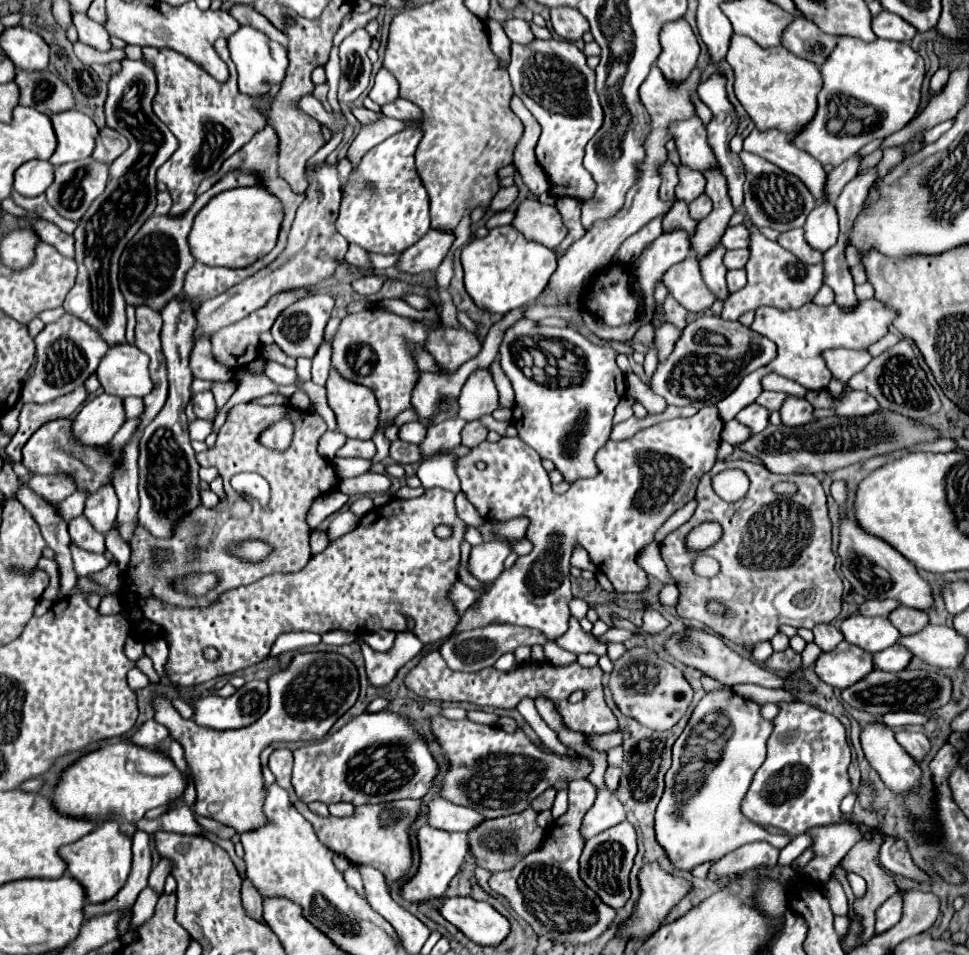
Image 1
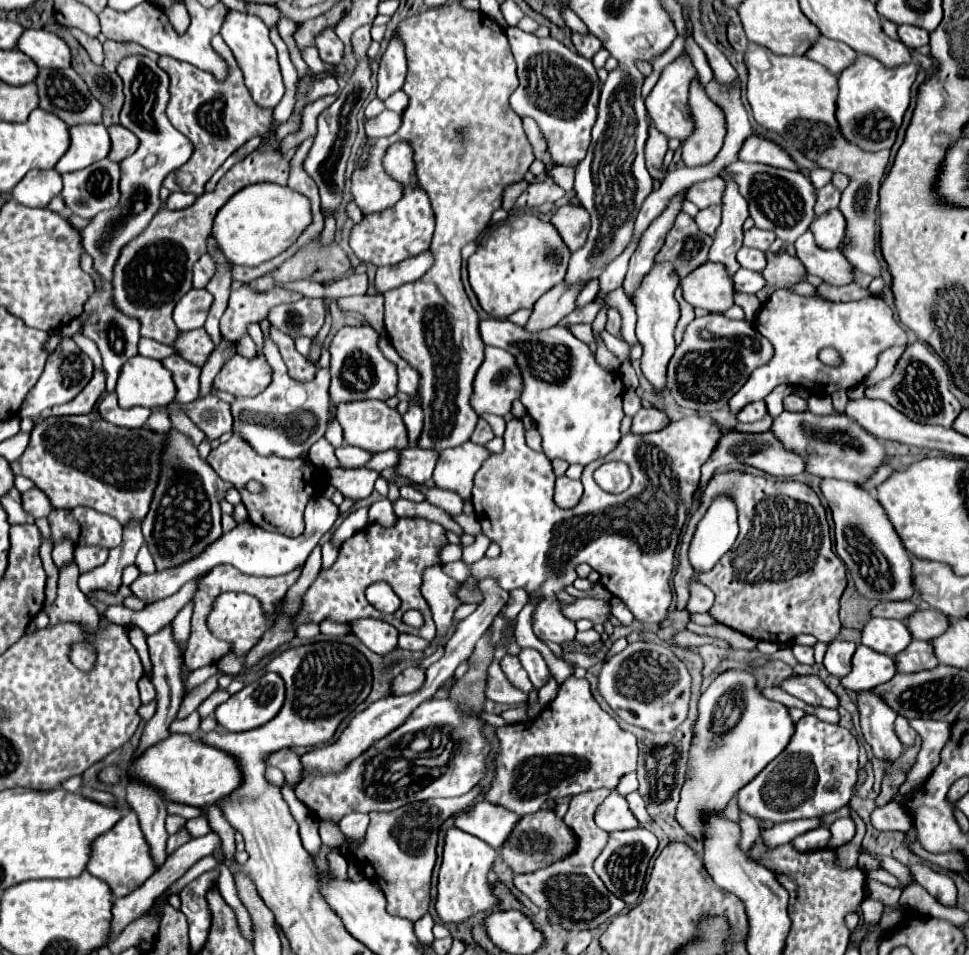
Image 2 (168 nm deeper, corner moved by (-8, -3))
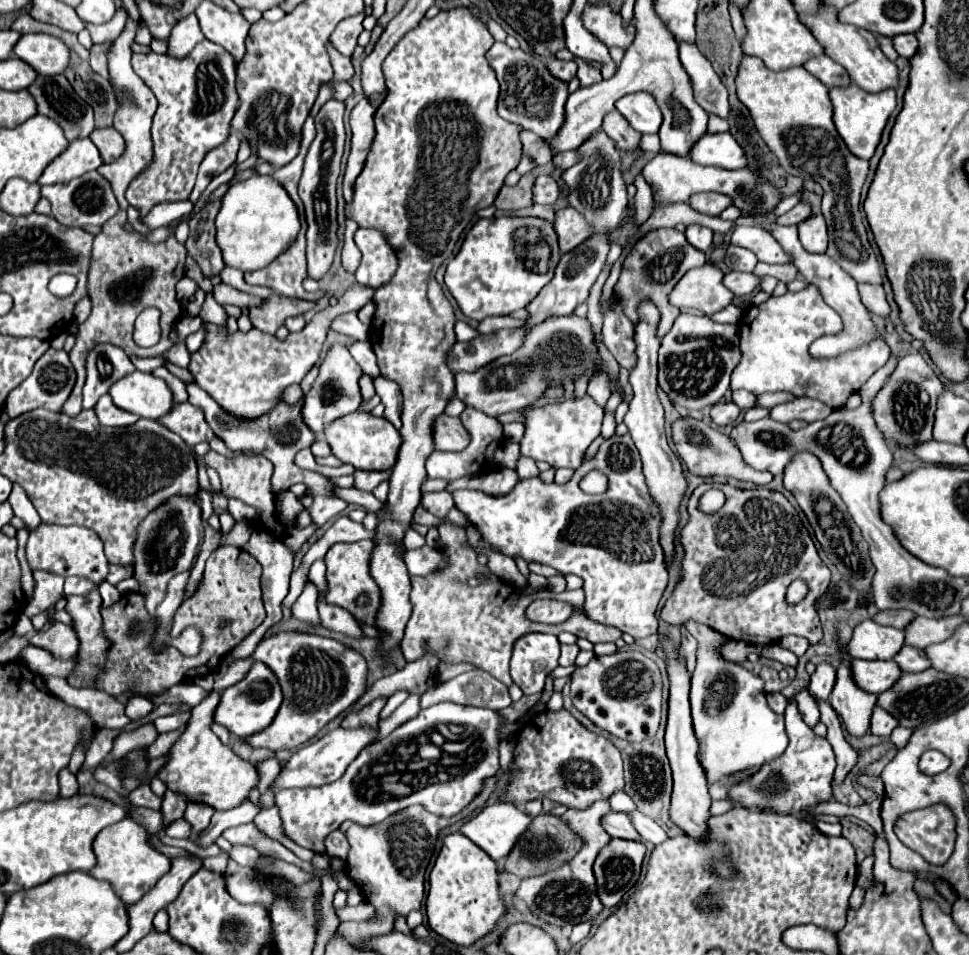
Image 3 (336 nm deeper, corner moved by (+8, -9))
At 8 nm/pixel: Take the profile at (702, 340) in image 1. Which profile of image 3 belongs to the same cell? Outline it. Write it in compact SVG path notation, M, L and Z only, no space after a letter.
M680 314L662 338L658 358L658 386L674 406L702 410L720 402L730 386L730 374L740 362L738 324L716 324L708 316Z

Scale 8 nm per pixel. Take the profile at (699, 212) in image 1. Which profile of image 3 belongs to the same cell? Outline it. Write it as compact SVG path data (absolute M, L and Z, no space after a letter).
M692 224L692 226L688 226L688 230L686 230L686 238L688 238L688 242L690 242L694 248L698 248L698 250L702 250L702 252L708 252L708 250L712 248L714 232L712 232L710 228Z

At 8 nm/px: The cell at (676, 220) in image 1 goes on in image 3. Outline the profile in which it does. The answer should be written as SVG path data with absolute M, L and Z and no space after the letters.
M658 228L658 230L650 232L648 236L644 236L642 240L638 240L630 248L630 252L626 254L626 258L622 262L622 272L618 276L618 282L614 284L612 298L608 302L600 300L600 308L604 310L614 298L618 298L618 302L622 306L622 312L632 322L638 322L640 320L640 314L638 314L640 302L650 300L660 310L660 322L658 322L658 328L656 328L656 336L662 338L670 330L670 326L676 320L676 316L680 314L680 310L668 302L670 290L678 284L678 280L690 268L704 266L704 264L706 264L704 252L698 252L692 244L688 244L686 236L680 230L676 230L676 228Z

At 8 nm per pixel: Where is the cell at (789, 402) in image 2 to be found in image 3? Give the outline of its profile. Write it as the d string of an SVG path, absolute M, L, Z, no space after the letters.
M794 398L786 404L778 404L770 410L770 418L778 422L792 422L792 420L806 420L806 422L816 422L826 418L832 412L830 406L826 406L820 400L814 398Z

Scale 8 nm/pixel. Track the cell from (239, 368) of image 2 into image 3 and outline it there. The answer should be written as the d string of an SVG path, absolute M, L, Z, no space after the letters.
M358 282L352 284L334 306L316 312L300 332L288 334L286 340L278 340L276 336L270 336L258 328L252 328L250 332L228 332L226 326L208 322L204 326L206 340L202 348L190 356L188 370L196 384L206 390L228 414L244 420L256 420L270 414L282 400L282 392L292 384L300 384L310 368L318 362L332 320L346 312L358 312L372 300L372 296L372 288Z

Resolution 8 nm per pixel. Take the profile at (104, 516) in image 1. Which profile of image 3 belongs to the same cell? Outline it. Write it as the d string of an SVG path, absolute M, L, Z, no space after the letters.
M38 526L36 532L30 534L26 544L26 558L32 570L44 570L58 576L80 576L88 578L94 584L106 580L108 560L104 556L104 544L92 530L84 530L80 526Z

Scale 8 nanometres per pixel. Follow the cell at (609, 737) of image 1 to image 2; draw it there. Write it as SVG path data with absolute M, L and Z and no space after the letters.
M570 676L560 686L560 692L554 702L550 702L538 718L530 722L520 724L506 724L502 728L494 730L500 750L494 756L494 768L496 776L490 784L490 788L484 792L484 800L492 802L496 806L504 806L518 816L534 814L542 808L546 800L556 800L564 796L576 796L580 792L596 790L596 788L616 788L620 776L636 770L636 758L638 758L638 746L636 736L622 730L618 722L606 714L598 702L594 700L590 692L590 684L586 678Z

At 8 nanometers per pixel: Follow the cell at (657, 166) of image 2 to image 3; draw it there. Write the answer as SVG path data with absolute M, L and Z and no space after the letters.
M612 110L606 114L606 118L602 122L602 130L616 142L616 146L620 150L638 148L640 134L636 130L632 130L632 126L628 126L628 122L622 118L622 114L618 110Z

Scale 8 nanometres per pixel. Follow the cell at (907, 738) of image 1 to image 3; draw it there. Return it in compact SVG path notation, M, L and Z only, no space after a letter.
M874 706L874 712L872 712L872 718L870 718L870 732L872 734L878 734L878 736L890 736L890 732L898 726L896 718L886 712L884 708L880 706Z

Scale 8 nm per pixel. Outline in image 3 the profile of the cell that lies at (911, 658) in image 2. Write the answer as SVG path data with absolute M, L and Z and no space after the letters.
M904 646L904 650L900 650L900 654L896 654L894 660L898 662L898 666L904 672L922 672L922 670L930 668L930 660L928 660L926 652L918 650L914 646Z

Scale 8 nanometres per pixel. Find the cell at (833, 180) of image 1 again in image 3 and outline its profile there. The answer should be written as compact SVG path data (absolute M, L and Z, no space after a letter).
M800 202L792 210L788 210L784 216L778 216L776 222L782 224L782 226L790 226L790 224L800 224L808 216L810 216L810 204L808 202Z

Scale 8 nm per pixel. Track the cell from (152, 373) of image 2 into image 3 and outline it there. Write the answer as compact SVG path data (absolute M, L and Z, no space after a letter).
M138 370L116 382L116 386L110 390L110 396L112 402L116 402L116 406L122 410L150 420L162 418L174 406L174 396L166 382Z

